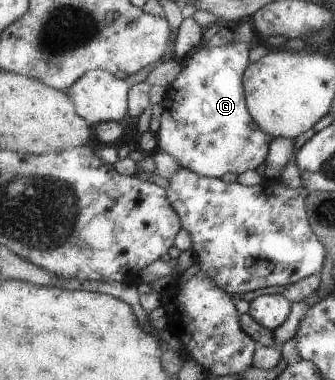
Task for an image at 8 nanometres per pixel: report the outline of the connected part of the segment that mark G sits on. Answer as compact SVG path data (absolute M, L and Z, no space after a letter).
M241 23L234 31L234 39L226 45L199 48L191 58L182 61L182 71L178 79L166 88L166 96L162 102L158 149L173 155L182 168L211 178L219 178L226 173L240 175L248 169L258 169L269 156L274 139L250 113L243 84L243 75L250 65L250 51L254 47L256 33L248 23Z

